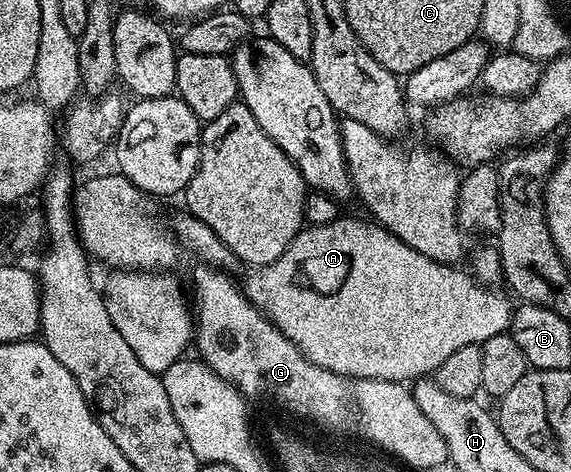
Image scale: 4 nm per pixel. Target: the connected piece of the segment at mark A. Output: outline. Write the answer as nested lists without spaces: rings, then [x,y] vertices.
[[[341,215],[333,223],[307,225],[300,229],[299,234],[291,240],[289,247],[276,261],[268,265],[256,265],[248,268],[246,270],[247,278],[242,278],[241,288],[243,292],[261,310],[263,316],[268,317],[317,367],[325,367],[325,371],[333,371],[339,377],[356,381],[411,383],[438,371],[441,363],[445,363],[445,359],[449,359],[449,355],[453,355],[453,351],[461,351],[461,347],[469,347],[470,345],[481,346],[495,335],[501,335],[510,330],[513,304],[511,305],[512,298],[506,292],[504,292],[505,294],[498,293],[500,291],[498,288],[476,281],[466,268],[463,270],[454,264],[434,261],[429,255],[423,255],[414,250],[413,247],[407,246],[381,225],[368,224],[358,221],[355,217]]]

